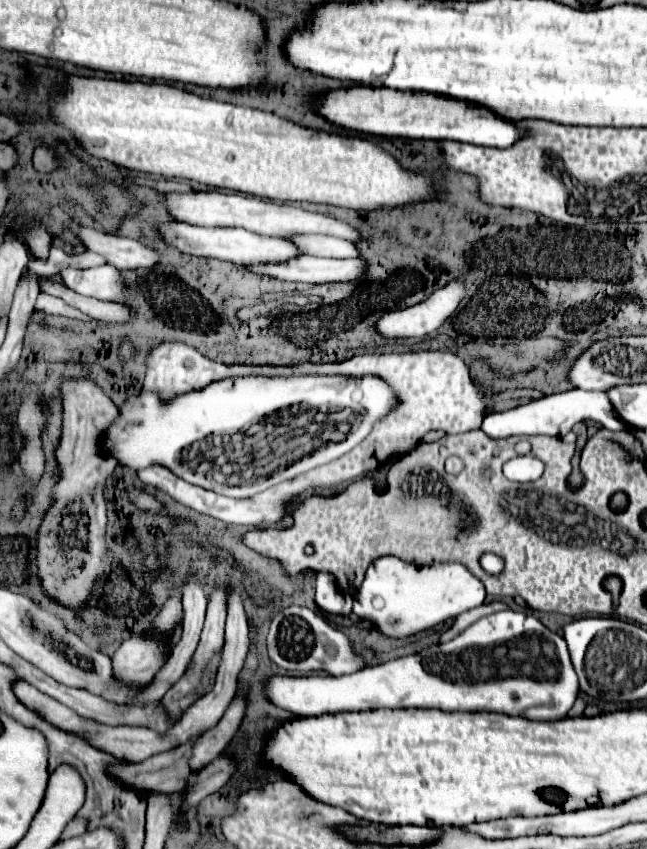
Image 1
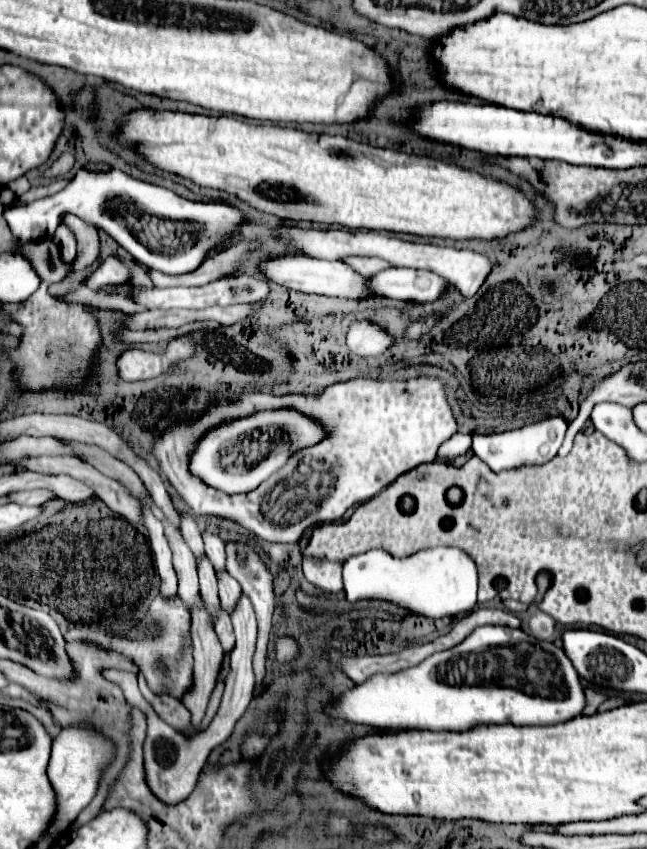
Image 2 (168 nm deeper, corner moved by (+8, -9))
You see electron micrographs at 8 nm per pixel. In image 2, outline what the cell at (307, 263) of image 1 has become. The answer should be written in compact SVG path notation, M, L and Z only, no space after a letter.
M385 269L371 277L373 291L377 291L383 297L389 299L401 299L401 301L417 301L417 303L433 303L441 299L447 289L449 281L431 273L431 271L419 271L419 269Z

